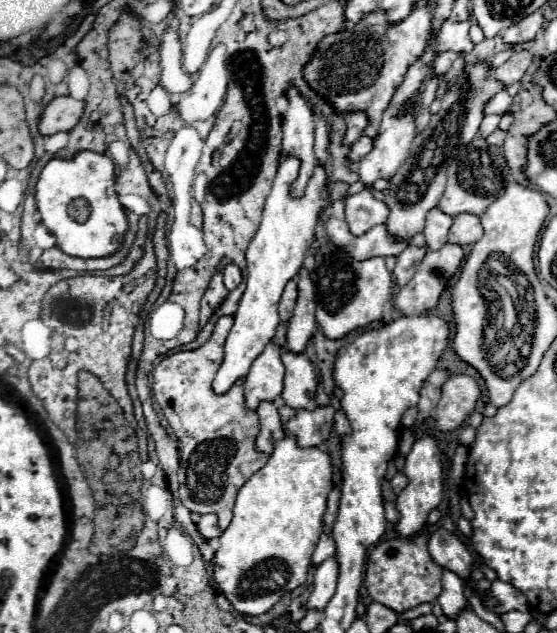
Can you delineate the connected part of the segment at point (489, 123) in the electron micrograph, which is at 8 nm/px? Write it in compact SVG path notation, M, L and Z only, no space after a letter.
M486 115L484 121L482 121L482 125L480 125L478 135L486 139L488 135L492 135L492 133L498 129L498 123L500 123L500 117L498 117L498 115Z

